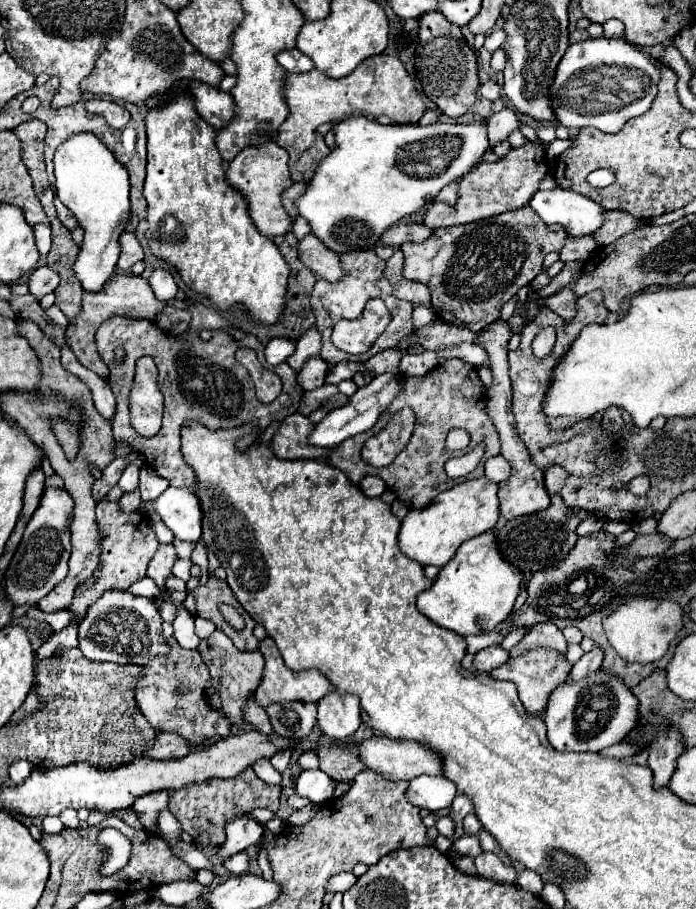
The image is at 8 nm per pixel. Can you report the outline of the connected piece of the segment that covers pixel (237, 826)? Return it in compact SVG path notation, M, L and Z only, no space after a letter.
M238 814L232 816L232 820L226 822L226 842L218 852L218 860L226 860L228 856L234 856L242 850L246 850L248 846L256 844L262 836L264 836L264 826L254 820L248 818L250 814Z

